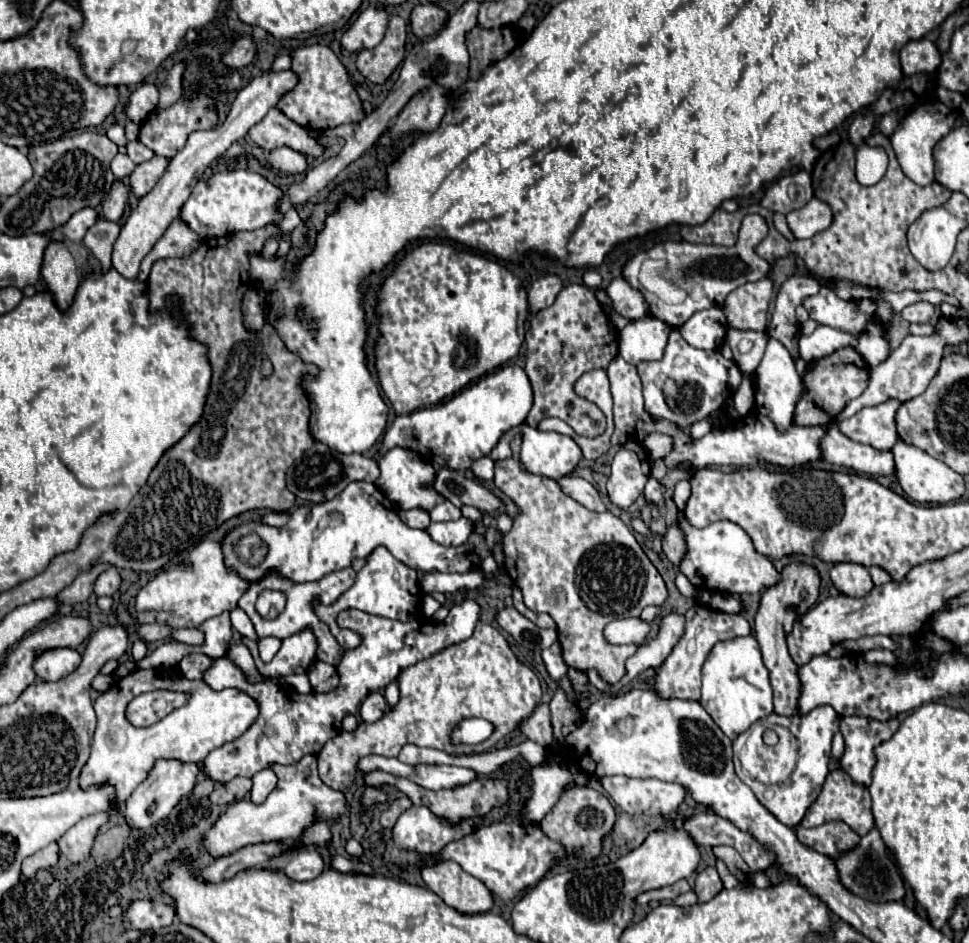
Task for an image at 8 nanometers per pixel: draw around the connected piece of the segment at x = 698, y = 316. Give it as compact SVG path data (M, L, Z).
M708 308L696 312L682 328L682 338L692 344L694 348L704 350L718 350L724 344L726 338L726 316L720 312L720 308Z

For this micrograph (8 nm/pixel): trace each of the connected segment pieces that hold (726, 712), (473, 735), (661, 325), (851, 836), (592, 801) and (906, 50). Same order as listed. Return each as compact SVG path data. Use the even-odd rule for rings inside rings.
M754 636L724 640L710 650L702 666L700 704L712 716L712 720L720 726L720 730L732 741L736 740L738 734L748 730L750 724L774 712L768 672L762 662L760 648Z
M468 718L468 720L462 720L458 724L458 728L454 728L452 732L452 742L454 744L480 744L484 742L490 734L492 734L492 724L484 718Z
M654 316L632 320L618 334L618 352L624 360L660 360L670 332L672 328Z
M826 822L816 828L802 828L798 826L796 830L798 840L804 846L810 846L812 850L826 854L826 856L838 856L844 850L850 850L858 844L858 834L844 822Z
M566 788L554 808L540 820L540 830L576 858L596 858L602 852L602 838L612 830L616 812L606 796L594 788Z
M928 38L912 40L910 44L900 48L900 64L906 76L918 74L918 72L928 72L932 74L940 66L940 52L936 44Z

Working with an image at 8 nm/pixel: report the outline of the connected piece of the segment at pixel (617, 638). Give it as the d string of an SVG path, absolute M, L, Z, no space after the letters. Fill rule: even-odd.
M622 618L606 626L604 636L610 644L642 644L650 634L650 624L642 618Z

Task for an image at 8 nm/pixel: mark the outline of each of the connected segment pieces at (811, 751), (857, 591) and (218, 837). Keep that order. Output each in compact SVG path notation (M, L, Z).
M818 706L814 710L810 710L804 716L778 716L774 714L774 724L782 724L786 728L792 726L792 734L796 736L798 742L802 742L804 746L800 748L800 756L798 756L798 764L794 768L794 772L790 774L790 778L786 782L780 784L762 784L754 778L750 778L748 774L744 774L742 766L738 764L736 758L736 774L740 776L740 780L744 784L748 784L752 788L752 792L756 794L756 798L786 826L798 826L800 820L804 818L806 810L810 808L810 804L816 800L830 768L830 744L834 734L838 732L838 724L840 724L840 716L838 712L834 712L832 706Z
M842 562L842 564L834 564L830 570L832 582L834 586L852 598L860 598L866 596L874 584L872 578L868 574L868 568L862 564L850 564L850 562Z
M304 756L300 762L292 766L272 764L272 768L278 776L278 786L268 794L266 802L258 806L246 800L234 802L208 830L204 838L204 846L214 858L232 854L234 850L244 848L248 844L296 840L306 828L310 828L310 824L314 824L314 820L322 820L322 822L336 820L346 812L344 794L332 790L320 780L316 770L316 756Z

